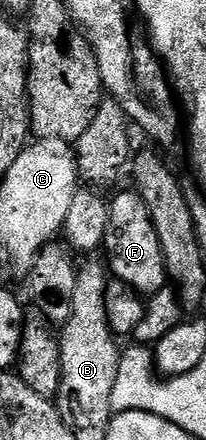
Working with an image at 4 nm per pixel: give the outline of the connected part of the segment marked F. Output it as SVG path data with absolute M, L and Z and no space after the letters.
M137 191L129 192L109 198L110 218L104 246L105 252L110 252L108 269L117 280L124 282L137 294L153 295L168 285L164 251L160 251L160 239L156 239L156 227L152 223L152 215L148 215L144 199Z

